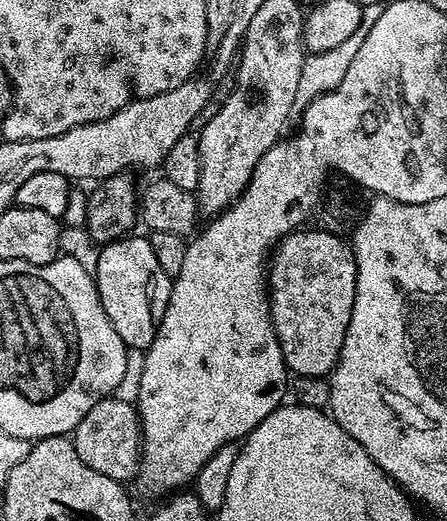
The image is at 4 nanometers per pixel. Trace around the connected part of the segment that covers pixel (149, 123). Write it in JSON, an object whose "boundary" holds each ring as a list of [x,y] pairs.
{"boundary":[[[191,78],[179,85],[178,88],[159,93],[158,96],[136,99],[126,108],[101,121],[76,126],[70,132],[58,137],[48,137],[48,142],[42,141],[42,144],[38,144],[38,146],[36,144],[30,146],[30,152],[40,152],[40,154],[46,152],[46,168],[54,166],[54,172],[58,172],[59,175],[64,175],[74,182],[92,179],[94,182],[100,182],[112,175],[133,169],[132,166],[159,167],[166,154],[170,152],[170,148],[181,139],[182,135],[189,133],[194,118],[205,107],[206,100],[212,94],[211,83],[198,79]]]}

